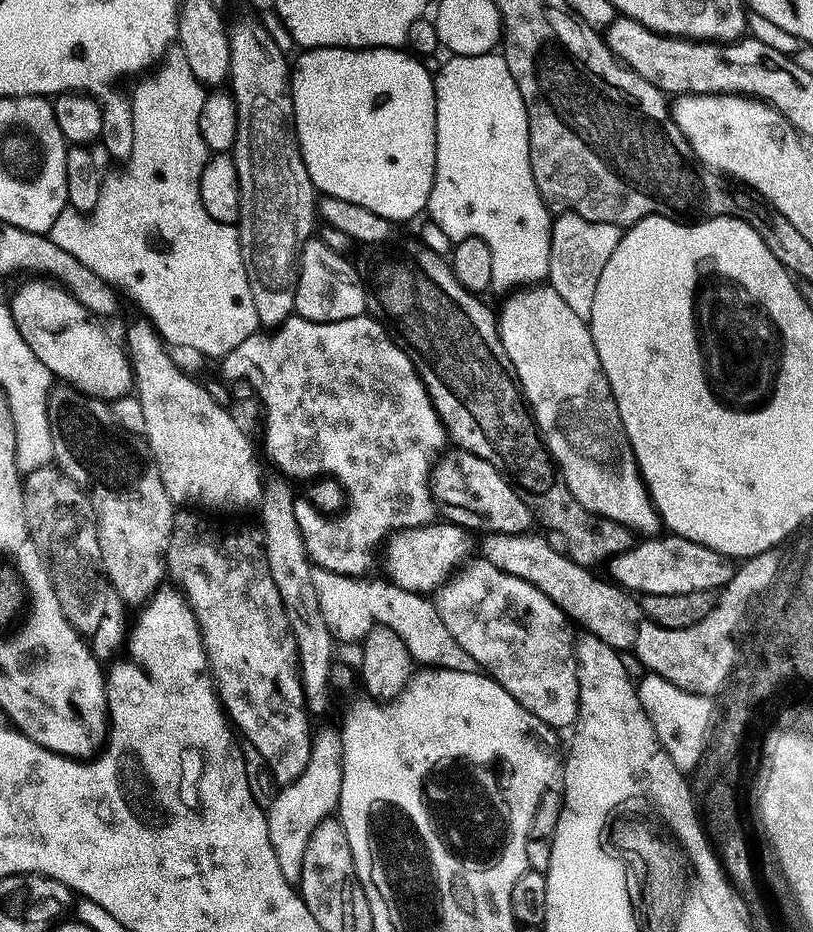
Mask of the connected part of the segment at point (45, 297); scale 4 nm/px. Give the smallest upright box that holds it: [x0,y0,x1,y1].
[10,282,134,402]

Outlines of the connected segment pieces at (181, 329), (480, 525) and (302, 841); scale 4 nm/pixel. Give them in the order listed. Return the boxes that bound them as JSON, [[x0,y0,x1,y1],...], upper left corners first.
[[50,55,261,358],[432,450,534,536],[266,728,344,885]]

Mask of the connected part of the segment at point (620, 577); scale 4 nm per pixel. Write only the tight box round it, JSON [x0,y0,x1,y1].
[611,534,737,596]

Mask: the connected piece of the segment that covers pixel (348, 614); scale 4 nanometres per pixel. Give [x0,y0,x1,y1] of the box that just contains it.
[315,570,477,671]

